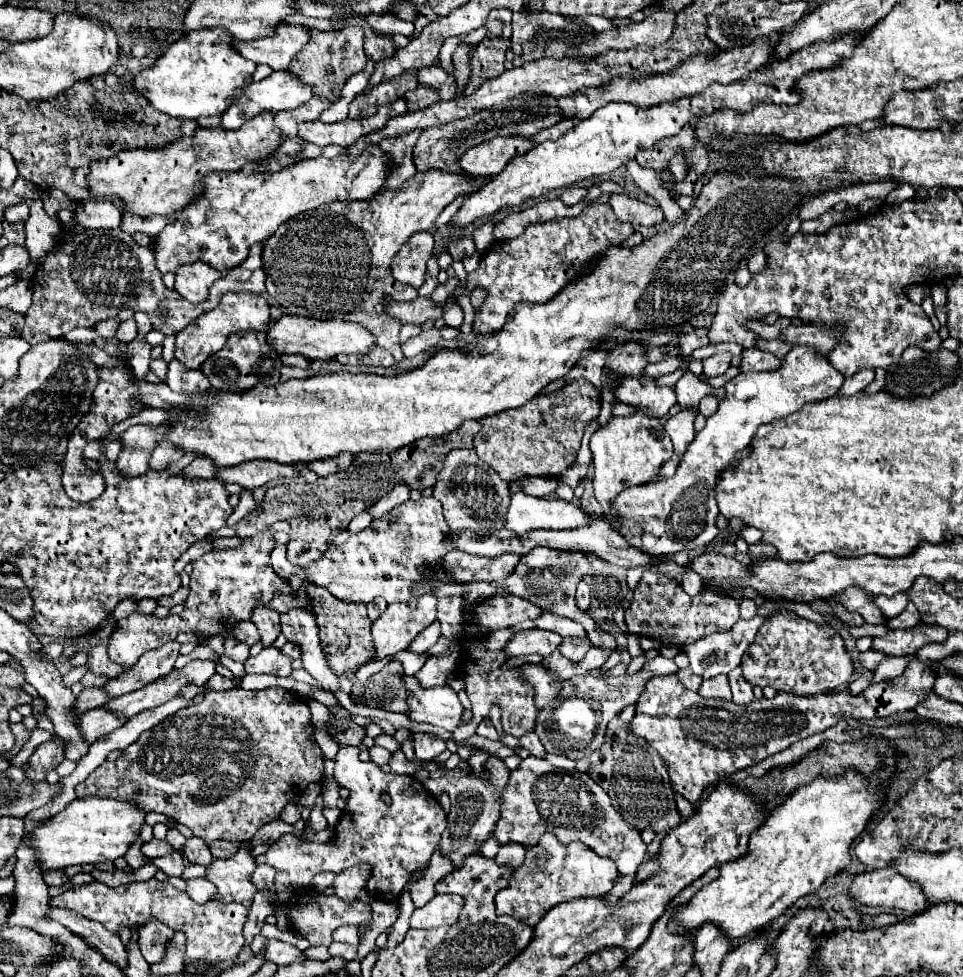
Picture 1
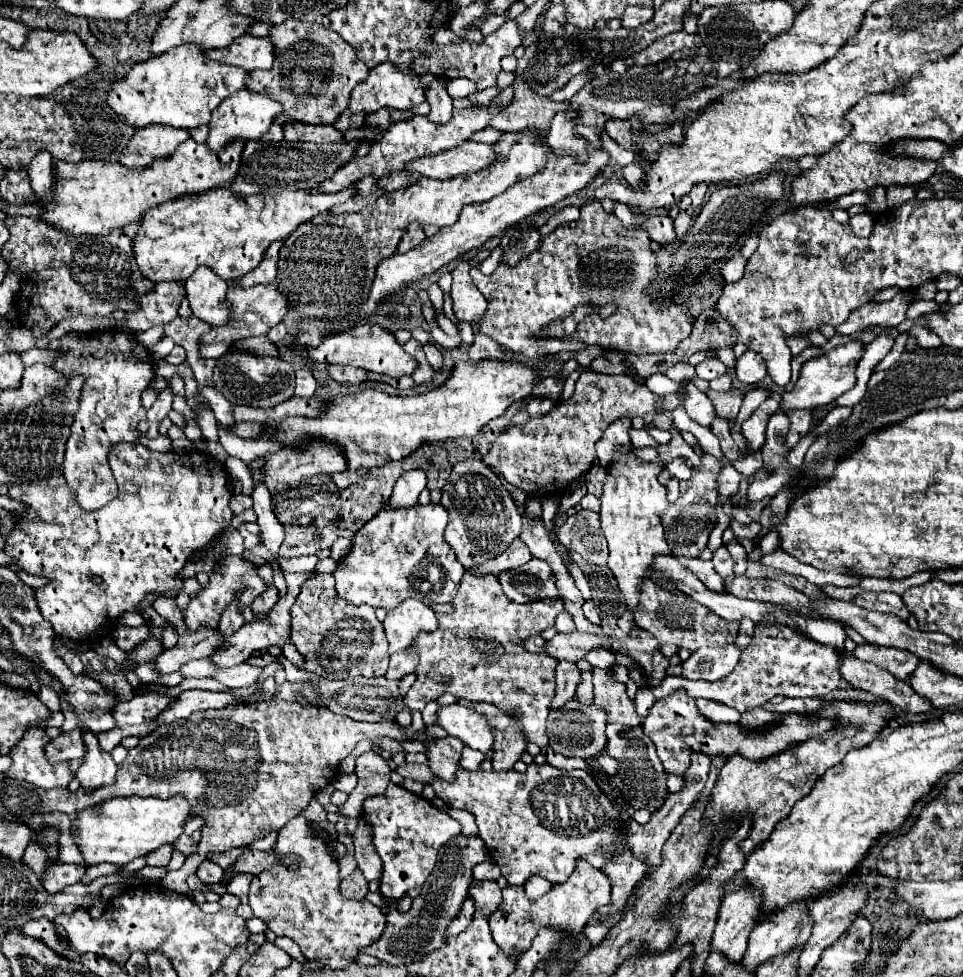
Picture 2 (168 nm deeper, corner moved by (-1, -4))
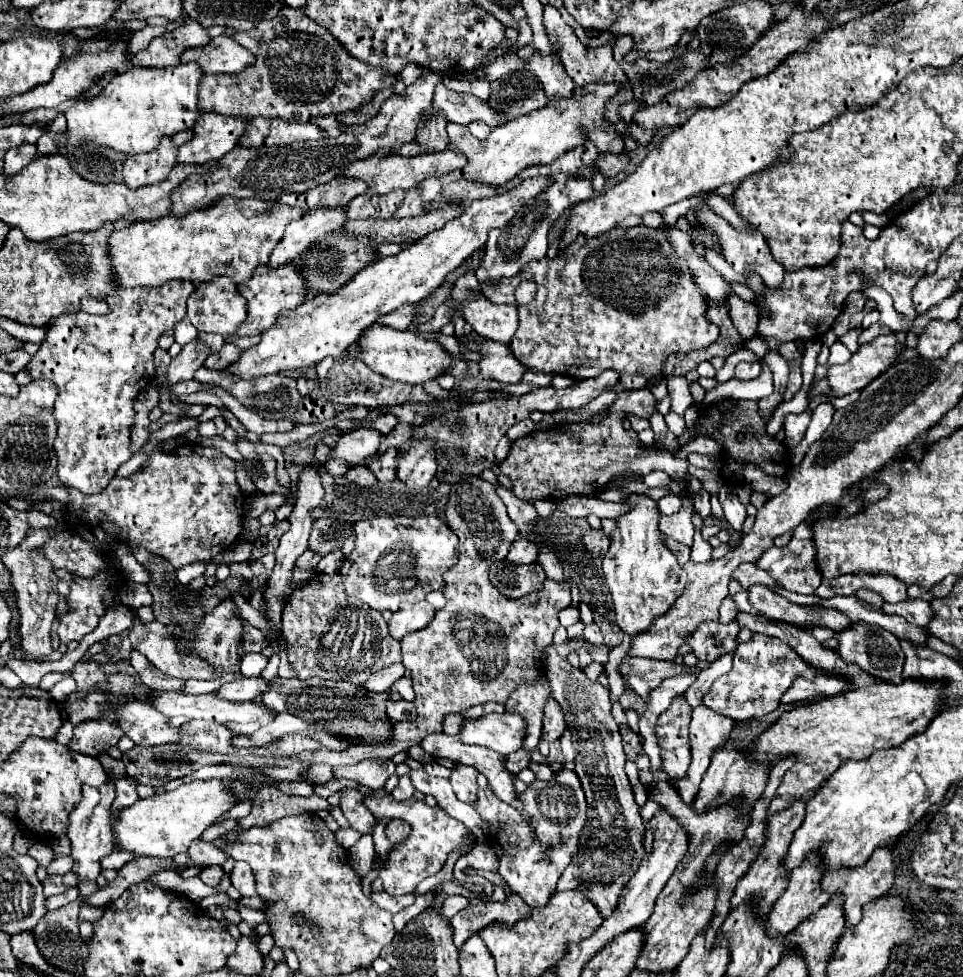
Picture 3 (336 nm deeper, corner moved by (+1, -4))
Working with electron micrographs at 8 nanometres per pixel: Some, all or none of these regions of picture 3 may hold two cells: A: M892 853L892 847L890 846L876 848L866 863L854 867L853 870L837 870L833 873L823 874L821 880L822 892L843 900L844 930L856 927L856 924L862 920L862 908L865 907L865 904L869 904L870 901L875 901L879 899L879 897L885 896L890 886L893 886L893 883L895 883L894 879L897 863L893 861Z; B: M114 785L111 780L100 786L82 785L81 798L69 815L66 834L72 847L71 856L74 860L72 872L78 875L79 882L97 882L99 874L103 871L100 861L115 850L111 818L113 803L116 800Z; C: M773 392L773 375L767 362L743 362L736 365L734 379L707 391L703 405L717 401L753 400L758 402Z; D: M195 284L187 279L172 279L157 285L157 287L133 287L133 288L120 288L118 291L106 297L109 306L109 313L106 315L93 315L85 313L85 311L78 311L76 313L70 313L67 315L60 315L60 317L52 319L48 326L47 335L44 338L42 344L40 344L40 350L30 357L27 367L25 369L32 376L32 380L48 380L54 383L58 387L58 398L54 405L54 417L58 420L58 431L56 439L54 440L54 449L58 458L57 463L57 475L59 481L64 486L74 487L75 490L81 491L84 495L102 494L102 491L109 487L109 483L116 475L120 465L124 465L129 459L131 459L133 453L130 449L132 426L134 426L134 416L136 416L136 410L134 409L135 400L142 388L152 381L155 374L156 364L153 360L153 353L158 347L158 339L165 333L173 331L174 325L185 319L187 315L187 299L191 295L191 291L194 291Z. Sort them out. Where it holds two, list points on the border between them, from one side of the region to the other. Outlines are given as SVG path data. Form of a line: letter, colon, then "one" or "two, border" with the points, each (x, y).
A: one
B: one
C: two, border (761, 363), (760, 373), (754, 378), (748, 380), (734, 379)
D: one

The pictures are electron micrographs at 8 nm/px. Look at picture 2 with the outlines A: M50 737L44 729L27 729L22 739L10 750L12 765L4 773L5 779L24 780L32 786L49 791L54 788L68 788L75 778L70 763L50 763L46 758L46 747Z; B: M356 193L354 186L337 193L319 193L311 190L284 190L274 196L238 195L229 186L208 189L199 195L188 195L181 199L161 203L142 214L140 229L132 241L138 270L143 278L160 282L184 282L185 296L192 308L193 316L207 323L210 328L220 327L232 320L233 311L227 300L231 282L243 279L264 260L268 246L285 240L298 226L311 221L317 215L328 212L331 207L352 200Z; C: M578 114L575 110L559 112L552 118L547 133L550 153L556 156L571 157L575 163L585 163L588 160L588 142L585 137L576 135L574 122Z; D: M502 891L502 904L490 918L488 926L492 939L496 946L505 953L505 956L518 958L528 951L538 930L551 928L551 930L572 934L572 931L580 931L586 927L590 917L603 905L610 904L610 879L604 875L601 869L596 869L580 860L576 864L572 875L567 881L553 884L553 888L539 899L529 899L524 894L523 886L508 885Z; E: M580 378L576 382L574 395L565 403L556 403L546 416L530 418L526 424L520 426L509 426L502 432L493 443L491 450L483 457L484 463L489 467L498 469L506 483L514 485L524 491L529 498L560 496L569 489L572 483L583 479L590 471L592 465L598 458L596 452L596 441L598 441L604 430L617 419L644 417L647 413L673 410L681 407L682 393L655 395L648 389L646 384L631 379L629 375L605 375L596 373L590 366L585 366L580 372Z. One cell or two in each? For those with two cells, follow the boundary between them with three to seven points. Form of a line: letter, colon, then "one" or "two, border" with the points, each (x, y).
A: one
B: two, border (184, 281), (199, 265), (205, 265), (229, 283)
C: one
D: one
E: one

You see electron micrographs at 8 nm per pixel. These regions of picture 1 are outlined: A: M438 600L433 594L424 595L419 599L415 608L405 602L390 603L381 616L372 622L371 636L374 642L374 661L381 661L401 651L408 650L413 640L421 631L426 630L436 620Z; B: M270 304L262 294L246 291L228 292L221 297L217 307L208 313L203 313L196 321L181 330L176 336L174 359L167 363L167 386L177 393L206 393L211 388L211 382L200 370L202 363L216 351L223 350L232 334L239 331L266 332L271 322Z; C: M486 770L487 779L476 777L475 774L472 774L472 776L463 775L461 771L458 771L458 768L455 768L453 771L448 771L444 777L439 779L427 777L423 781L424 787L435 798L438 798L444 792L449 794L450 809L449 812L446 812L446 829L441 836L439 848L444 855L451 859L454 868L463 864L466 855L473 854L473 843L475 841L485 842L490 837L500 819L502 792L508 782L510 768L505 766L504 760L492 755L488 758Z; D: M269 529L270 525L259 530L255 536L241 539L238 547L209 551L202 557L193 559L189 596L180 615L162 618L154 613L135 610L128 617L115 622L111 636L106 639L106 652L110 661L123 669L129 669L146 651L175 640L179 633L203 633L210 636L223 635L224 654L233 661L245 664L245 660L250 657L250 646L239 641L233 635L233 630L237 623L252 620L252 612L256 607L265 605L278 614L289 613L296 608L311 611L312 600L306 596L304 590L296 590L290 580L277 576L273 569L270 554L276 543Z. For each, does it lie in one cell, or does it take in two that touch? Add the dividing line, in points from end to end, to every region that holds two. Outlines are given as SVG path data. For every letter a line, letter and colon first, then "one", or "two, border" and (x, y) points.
A: one
B: two, border (174, 359), (176, 358), (189, 368), (199, 369)
C: one
D: one

